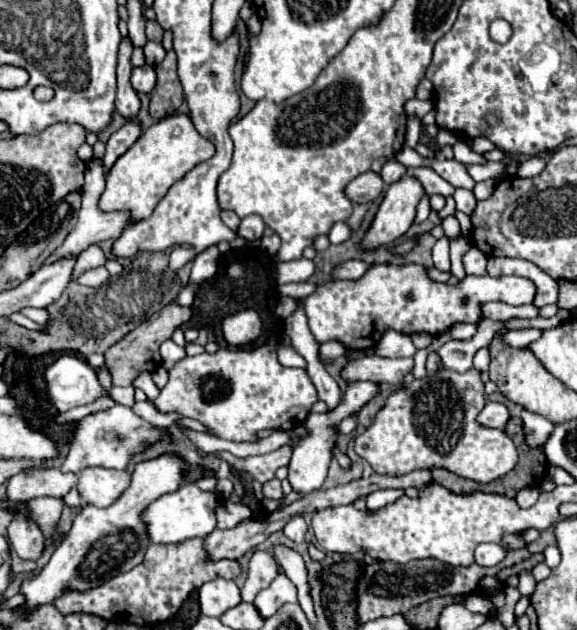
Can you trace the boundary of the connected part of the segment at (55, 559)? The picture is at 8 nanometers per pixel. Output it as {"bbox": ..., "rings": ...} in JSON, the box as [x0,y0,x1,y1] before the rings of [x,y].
{"bbox":[19,455,183,611],"rings":[[[161,455],[157,459],[137,463],[131,475],[131,485],[125,489],[125,493],[109,507],[85,505],[73,519],[69,533],[55,549],[49,563],[37,575],[23,579],[19,593],[25,597],[25,601],[21,603],[21,607],[25,611],[33,611],[41,605],[53,603],[65,591],[91,591],[109,581],[111,577],[127,573],[135,565],[139,565],[151,541],[145,537],[145,525],[141,525],[137,513],[141,513],[141,509],[145,509],[149,501],[155,501],[157,497],[179,489],[181,483],[183,461],[177,455]]]}

